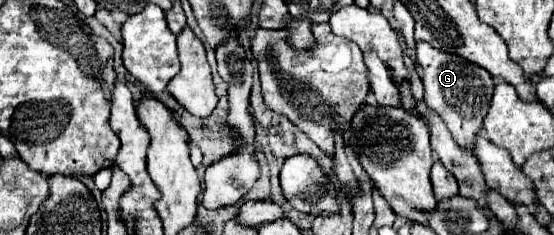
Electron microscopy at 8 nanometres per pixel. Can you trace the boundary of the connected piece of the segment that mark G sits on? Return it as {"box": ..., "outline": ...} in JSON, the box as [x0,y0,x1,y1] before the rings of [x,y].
{"box":[416,41,494,149],"outline":[[[424,41],[416,43],[416,57],[424,69],[422,83],[424,83],[426,105],[446,121],[458,145],[472,149],[474,135],[482,129],[482,119],[492,99],[492,91],[494,91],[492,75],[486,69],[480,69],[462,57],[450,55],[446,51],[438,51],[430,43],[424,43]]]}

